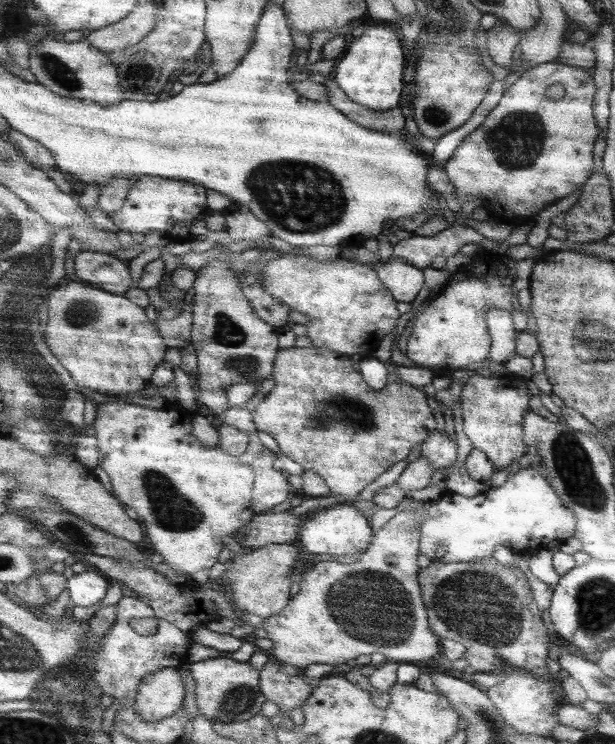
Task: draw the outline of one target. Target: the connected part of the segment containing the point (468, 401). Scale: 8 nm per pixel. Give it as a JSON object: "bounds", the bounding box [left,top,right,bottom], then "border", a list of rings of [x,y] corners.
{"bounds":[461,374,531,470],"border":[[[477,374],[467,380],[463,388],[461,414],[465,420],[465,436],[497,470],[507,468],[513,460],[519,460],[525,454],[525,414],[529,412],[529,392],[531,390],[527,388],[511,386],[505,378],[483,378]]]}

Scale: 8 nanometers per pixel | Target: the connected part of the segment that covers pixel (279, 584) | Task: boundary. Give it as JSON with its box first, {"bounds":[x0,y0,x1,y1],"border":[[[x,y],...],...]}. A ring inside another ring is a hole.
{"bounds":[221,546,301,618],"border":[[[265,546],[247,552],[245,556],[235,556],[233,566],[221,578],[223,586],[233,594],[235,604],[249,614],[257,614],[261,618],[273,618],[281,614],[291,602],[291,584],[293,584],[293,568],[299,560],[301,552],[295,546]]]}

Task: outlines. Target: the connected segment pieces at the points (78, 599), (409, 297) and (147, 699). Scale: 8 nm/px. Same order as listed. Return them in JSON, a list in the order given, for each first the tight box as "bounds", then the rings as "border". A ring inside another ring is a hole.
[{"bounds":[67,572,109,608],"border":[[[85,572],[85,574],[77,574],[75,578],[71,578],[67,592],[71,594],[71,602],[75,604],[75,608],[99,606],[99,602],[103,602],[109,592],[107,580],[109,578],[97,572]]]},{"bounds":[343,246,425,302],"border":[[[343,246],[343,260],[355,260],[365,266],[377,266],[377,272],[385,286],[393,292],[399,302],[413,302],[425,294],[425,270],[405,262],[399,256],[391,256],[381,262],[379,252],[369,252],[365,248],[353,250]]]},{"bounds":[135,668,185,722],"border":[[[165,668],[145,678],[139,688],[135,710],[145,720],[159,722],[179,714],[185,698],[185,682],[179,668]]]}]

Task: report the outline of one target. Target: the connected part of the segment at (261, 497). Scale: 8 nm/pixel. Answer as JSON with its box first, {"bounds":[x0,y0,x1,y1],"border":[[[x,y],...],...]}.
{"bounds":[251,454,295,516],"border":[[[265,454],[257,462],[253,462],[253,472],[257,478],[251,512],[255,516],[259,516],[259,512],[283,504],[285,500],[289,500],[289,494],[295,492],[287,480],[289,476],[273,468],[273,460],[277,460],[273,454]]]}

